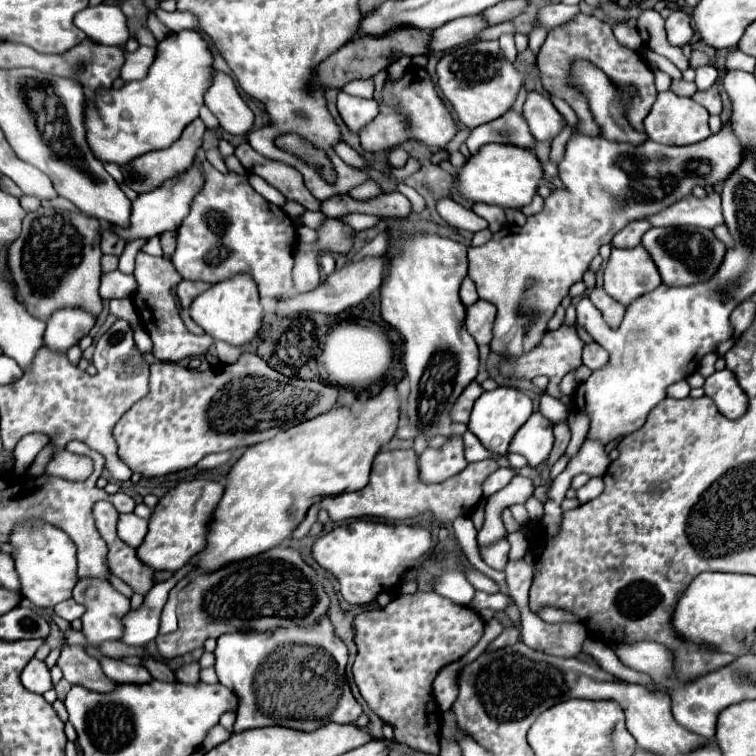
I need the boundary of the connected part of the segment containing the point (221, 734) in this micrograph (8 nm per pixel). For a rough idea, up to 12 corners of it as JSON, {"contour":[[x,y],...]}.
{"contour":[[215,725],[203,741],[203,749],[211,751],[219,743],[227,741],[227,733],[221,725]]}

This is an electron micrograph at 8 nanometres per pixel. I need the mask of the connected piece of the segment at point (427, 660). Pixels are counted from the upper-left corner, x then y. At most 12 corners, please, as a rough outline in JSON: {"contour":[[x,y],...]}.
{"contour":[[433,591],[353,619],[353,677],[397,743],[439,755],[433,679],[483,637]]}

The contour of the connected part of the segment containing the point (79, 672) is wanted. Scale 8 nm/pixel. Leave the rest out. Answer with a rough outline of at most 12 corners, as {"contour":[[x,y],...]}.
{"contour":[[77,645],[61,651],[57,665],[71,685],[111,691],[99,661]]}

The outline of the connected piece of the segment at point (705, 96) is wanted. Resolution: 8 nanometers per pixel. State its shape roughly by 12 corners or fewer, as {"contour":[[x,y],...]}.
{"contour":[[717,83],[707,91],[697,91],[693,101],[711,115],[721,109]]}

